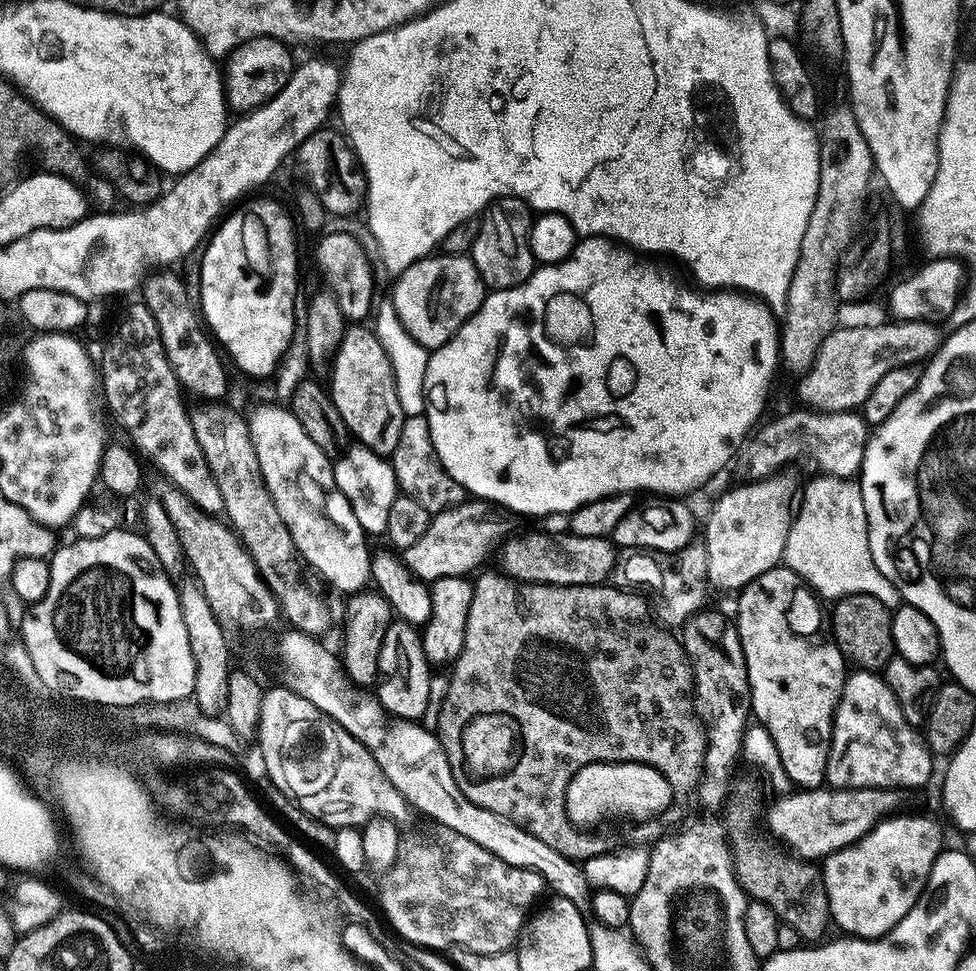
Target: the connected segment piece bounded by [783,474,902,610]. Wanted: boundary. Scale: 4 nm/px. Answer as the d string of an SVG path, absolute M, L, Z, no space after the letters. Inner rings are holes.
M827 474L817 475L817 480L812 480L804 488L804 497L799 497L798 507L795 509L792 524L788 527L786 534L786 542L784 546L783 563L791 568L793 572L799 574L803 578L805 584L809 588L815 590L825 601L835 602L841 600L844 596L853 596L854 594L866 594L870 598L876 598L878 602L882 602L882 606L886 606L890 610L901 607L902 601L900 592L894 585L888 581L878 570L878 566L874 566L874 558L870 554L870 542L868 541L868 523L866 522L866 506L862 502L862 494L860 493L859 483L852 478L841 478L839 476L830 476Z

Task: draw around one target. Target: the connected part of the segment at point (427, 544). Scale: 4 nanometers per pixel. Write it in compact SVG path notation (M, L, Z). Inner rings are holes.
M472 498L447 512L433 515L426 534L422 534L422 538L418 538L414 546L403 549L403 564L415 579L425 582L475 573L476 566L506 536L503 518L495 516L491 511L495 512L487 503Z

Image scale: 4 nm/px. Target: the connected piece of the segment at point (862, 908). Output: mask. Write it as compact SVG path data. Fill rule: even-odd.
M889 815L877 821L860 840L855 840L848 848L832 852L822 861L824 889L828 899L828 915L831 923L841 929L841 933L861 940L876 940L885 936L918 902L930 878L930 870L940 857L944 844L944 832L936 820L928 816Z

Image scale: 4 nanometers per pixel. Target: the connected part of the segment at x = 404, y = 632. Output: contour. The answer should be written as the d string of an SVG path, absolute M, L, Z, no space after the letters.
M403 622L389 624L386 638L382 638L382 650L378 654L378 683L374 695L388 716L397 721L423 721L428 699L432 696L433 669L422 650L420 638L421 633L413 625Z

